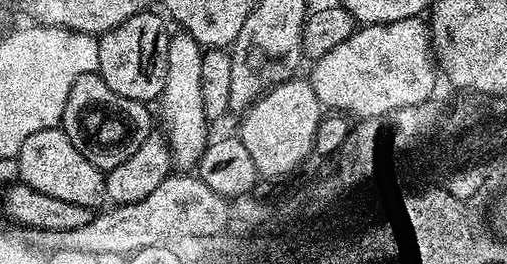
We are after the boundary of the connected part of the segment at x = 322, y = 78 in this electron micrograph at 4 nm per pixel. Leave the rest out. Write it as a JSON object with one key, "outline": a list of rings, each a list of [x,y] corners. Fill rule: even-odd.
{"outline":[[[408,17],[402,21],[392,21],[386,25],[365,25],[358,28],[358,31],[350,32],[349,37],[343,42],[339,43],[339,47],[335,47],[331,51],[327,51],[322,57],[316,58],[312,62],[313,70],[307,74],[309,86],[315,91],[318,101],[326,110],[338,109],[341,113],[354,113],[357,119],[381,119],[386,115],[390,115],[397,109],[402,109],[408,105],[423,104],[425,101],[430,100],[434,96],[433,93],[433,73],[429,70],[429,57],[431,61],[431,33],[427,28],[426,22],[421,17]]]}

